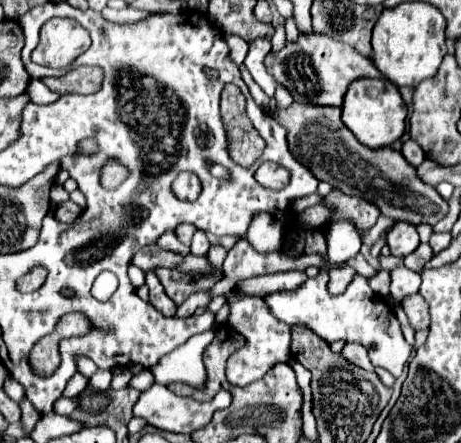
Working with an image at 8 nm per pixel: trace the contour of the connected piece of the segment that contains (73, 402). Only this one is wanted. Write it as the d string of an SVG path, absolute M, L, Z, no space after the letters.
M62 396L53 405L53 411L57 415L69 415L75 409L77 409L77 397L68 398Z

